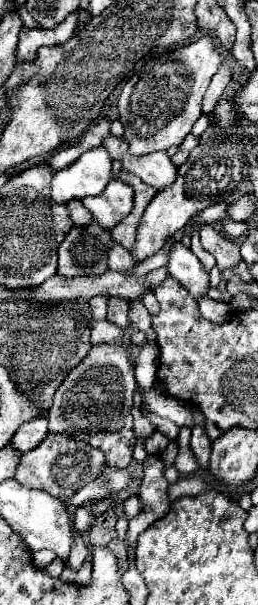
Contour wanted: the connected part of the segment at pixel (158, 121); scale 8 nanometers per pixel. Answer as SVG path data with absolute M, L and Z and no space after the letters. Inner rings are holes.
M209 35L195 43L163 53L147 61L121 89L117 109L119 121L125 127L123 139L129 143L131 155L147 155L159 149L179 147L191 133L193 123L201 117L201 101L211 77L221 65L217 41Z

